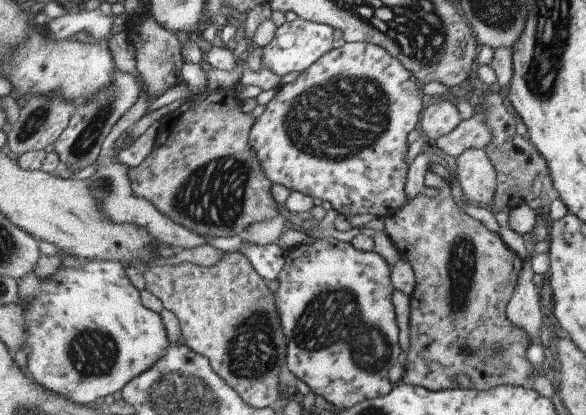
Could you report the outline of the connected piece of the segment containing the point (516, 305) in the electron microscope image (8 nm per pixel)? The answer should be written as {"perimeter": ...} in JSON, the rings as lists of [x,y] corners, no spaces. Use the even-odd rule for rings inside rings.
{"perimeter":[[[523,259],[521,265],[522,269],[506,304],[505,318],[511,326],[524,332],[530,344],[541,344],[539,330],[543,326],[545,310],[539,301],[539,287],[531,282],[533,272],[530,260]]]}

